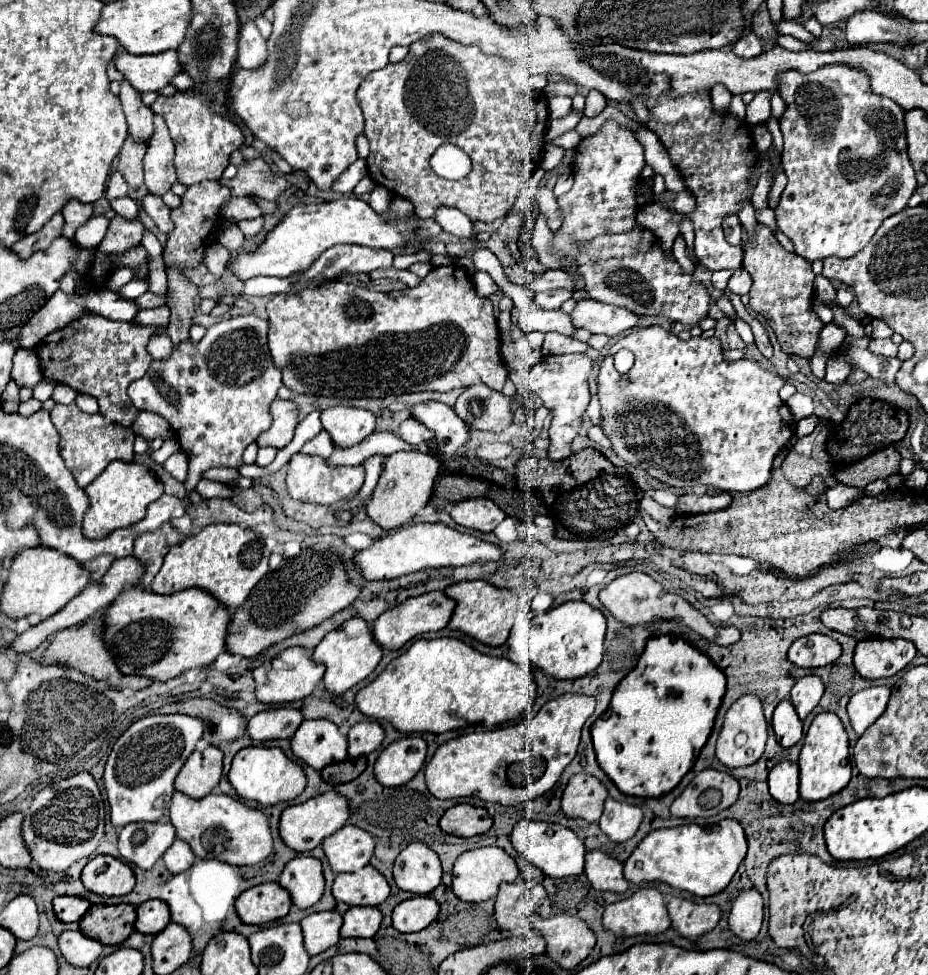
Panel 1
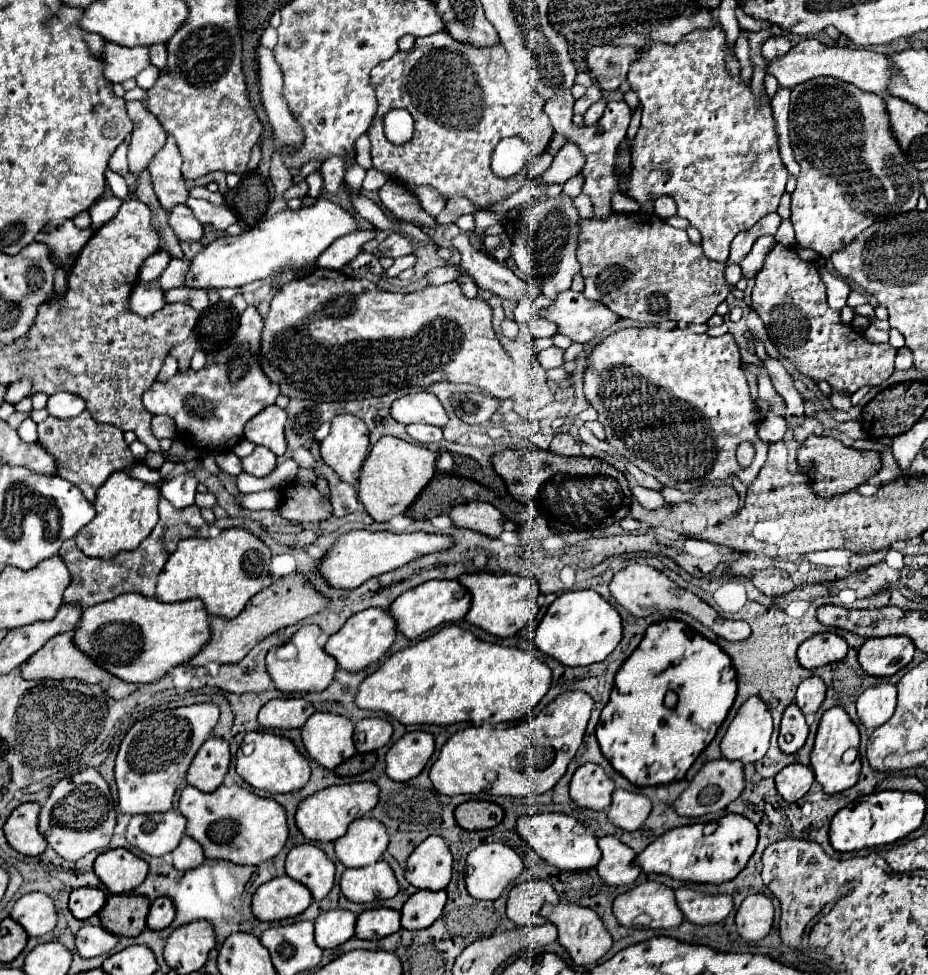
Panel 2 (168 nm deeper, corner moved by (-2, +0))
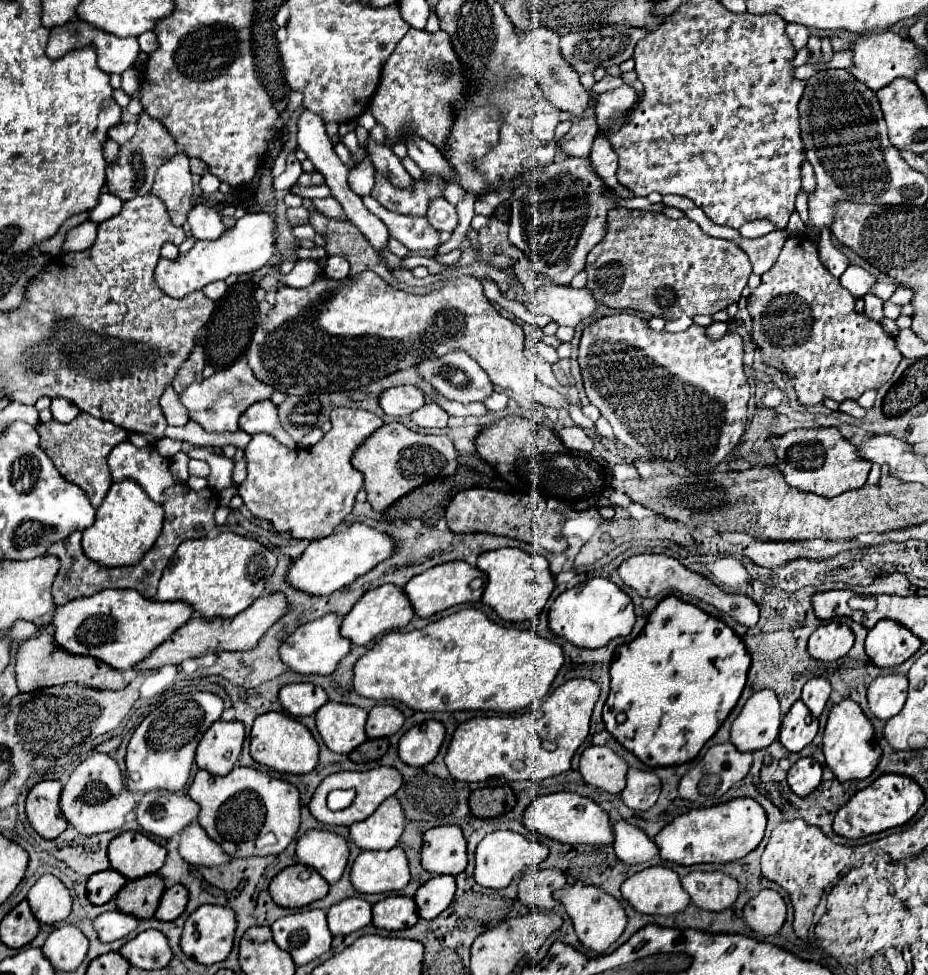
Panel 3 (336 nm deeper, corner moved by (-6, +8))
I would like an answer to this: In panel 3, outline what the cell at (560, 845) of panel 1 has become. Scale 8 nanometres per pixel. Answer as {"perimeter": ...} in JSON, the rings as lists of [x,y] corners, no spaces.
{"perimeter":[[[555,792],[555,794],[539,796],[525,810],[523,824],[537,834],[549,836],[565,844],[613,844],[609,814],[593,800],[573,792]]]}

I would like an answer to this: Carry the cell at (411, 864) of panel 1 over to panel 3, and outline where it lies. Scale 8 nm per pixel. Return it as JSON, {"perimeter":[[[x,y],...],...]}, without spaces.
{"perimeter":[[[437,826],[425,832],[421,866],[433,874],[453,874],[467,866],[467,840],[459,826]]]}

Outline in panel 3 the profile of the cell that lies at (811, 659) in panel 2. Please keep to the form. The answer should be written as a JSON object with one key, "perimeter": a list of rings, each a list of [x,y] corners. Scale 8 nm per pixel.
{"perimeter":[[[831,622],[831,624],[819,626],[811,634],[811,638],[809,638],[809,654],[815,660],[831,662],[831,660],[843,658],[851,650],[853,640],[855,640],[855,634],[851,632],[851,628],[847,624]]]}

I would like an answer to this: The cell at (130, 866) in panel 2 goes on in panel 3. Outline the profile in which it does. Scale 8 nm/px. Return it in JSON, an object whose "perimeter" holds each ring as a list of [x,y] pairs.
{"perimeter":[[[123,832],[109,844],[111,868],[127,880],[159,872],[167,850],[141,832]]]}

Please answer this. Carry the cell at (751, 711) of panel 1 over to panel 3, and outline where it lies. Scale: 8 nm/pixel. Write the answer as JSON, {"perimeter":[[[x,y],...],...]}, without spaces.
{"perimeter":[[[773,690],[755,692],[731,726],[731,742],[741,752],[755,752],[779,736],[781,710]]]}

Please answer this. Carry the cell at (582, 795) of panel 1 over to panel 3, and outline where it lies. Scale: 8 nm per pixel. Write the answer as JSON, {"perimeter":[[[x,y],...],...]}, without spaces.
{"perimeter":[[[589,746],[581,754],[579,772],[583,780],[611,794],[619,794],[625,788],[627,770],[627,762],[607,746]]]}

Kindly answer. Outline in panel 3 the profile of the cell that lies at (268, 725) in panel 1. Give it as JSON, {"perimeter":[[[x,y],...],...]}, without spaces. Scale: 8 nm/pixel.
{"perimeter":[[[311,682],[283,686],[279,692],[279,698],[281,698],[283,710],[297,718],[315,714],[329,700],[327,692],[321,686],[315,686]]]}

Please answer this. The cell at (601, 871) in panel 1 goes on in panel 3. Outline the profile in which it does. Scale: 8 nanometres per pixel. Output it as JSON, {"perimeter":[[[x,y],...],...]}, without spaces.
{"perimeter":[[[625,820],[617,822],[613,826],[615,832],[615,854],[623,864],[641,864],[657,856],[655,842],[635,824],[629,824]]]}

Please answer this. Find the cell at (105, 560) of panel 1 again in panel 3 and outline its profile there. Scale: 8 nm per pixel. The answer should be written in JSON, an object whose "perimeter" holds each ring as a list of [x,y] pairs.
{"perimeter":[[[179,482],[173,488],[165,490],[163,532],[157,538],[155,546],[149,550],[149,554],[145,554],[143,560],[135,566],[123,566],[123,568],[97,566],[97,562],[89,560],[81,550],[81,532],[73,532],[73,534],[69,534],[69,538],[65,538],[61,542],[55,542],[49,548],[49,556],[59,558],[61,568],[59,568],[59,572],[55,576],[55,582],[53,582],[53,602],[57,606],[63,606],[63,604],[67,604],[75,598],[91,596],[91,594],[101,592],[105,588],[121,588],[121,590],[133,588],[145,598],[155,598],[159,578],[161,578],[163,568],[169,562],[169,558],[175,554],[175,550],[179,548],[181,542],[191,540],[191,538],[205,538],[215,528],[213,514],[215,514],[217,508],[219,508],[219,494],[209,486],[195,492],[187,484]]]}

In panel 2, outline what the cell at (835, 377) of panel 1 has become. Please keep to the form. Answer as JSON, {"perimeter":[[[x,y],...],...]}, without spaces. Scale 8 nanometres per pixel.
{"perimeter":[[[831,390],[831,404],[839,410],[849,410],[851,408],[851,398],[847,392],[841,390]]]}

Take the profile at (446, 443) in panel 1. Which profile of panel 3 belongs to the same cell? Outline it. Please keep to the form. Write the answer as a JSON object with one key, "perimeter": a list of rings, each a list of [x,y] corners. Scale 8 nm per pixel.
{"perimeter":[[[417,386],[387,388],[379,396],[379,406],[389,416],[407,416],[425,404],[425,396]]]}

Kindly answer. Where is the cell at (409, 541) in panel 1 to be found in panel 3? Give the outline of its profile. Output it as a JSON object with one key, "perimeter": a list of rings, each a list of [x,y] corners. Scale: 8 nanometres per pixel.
{"perimeter":[[[353,524],[345,532],[335,532],[331,536],[313,540],[299,558],[291,562],[291,568],[287,572],[287,582],[309,596],[329,596],[339,588],[349,586],[359,576],[367,574],[373,566],[383,562],[393,554],[395,542],[383,534],[377,532],[365,524]]]}

